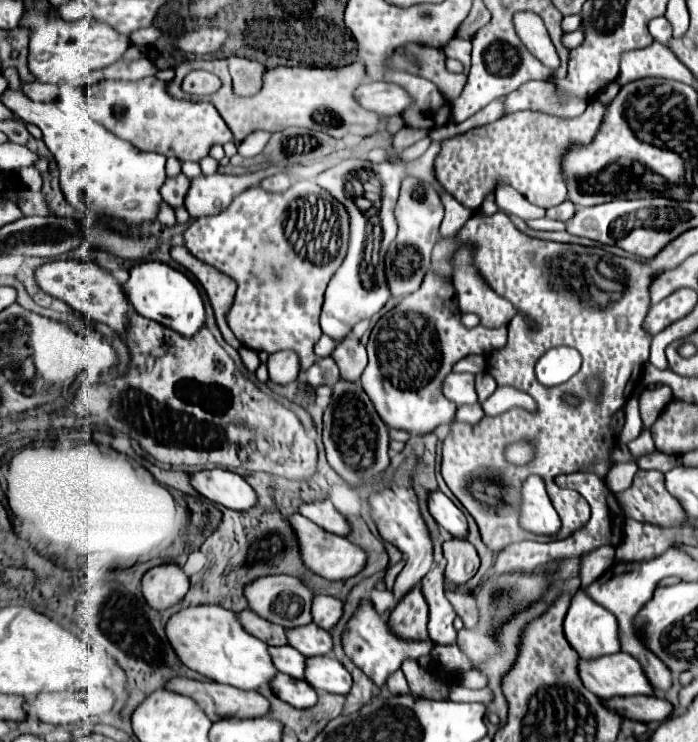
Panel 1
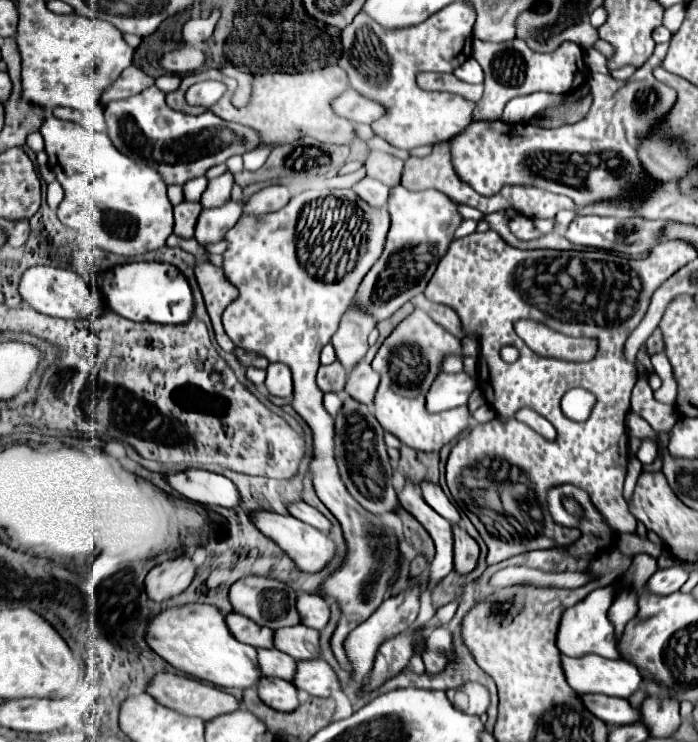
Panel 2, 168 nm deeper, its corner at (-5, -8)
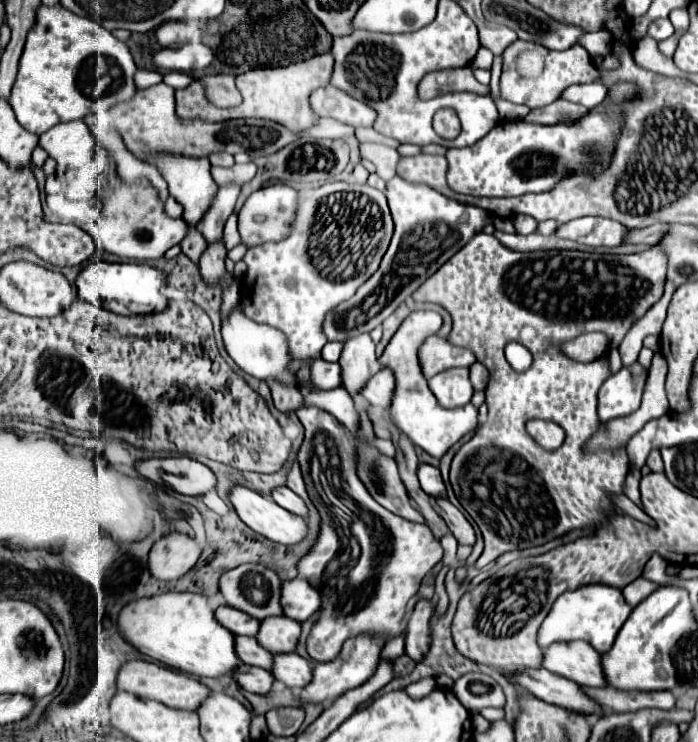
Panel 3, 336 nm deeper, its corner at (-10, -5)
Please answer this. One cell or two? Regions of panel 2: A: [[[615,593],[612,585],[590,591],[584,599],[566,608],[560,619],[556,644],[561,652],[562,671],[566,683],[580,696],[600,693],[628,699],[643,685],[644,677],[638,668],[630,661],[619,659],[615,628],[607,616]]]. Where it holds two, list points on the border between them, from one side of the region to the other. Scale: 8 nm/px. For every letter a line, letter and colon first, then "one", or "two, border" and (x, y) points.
A: two, border (561, 654), (579, 656), (594, 653), (607, 658), (618, 659)

